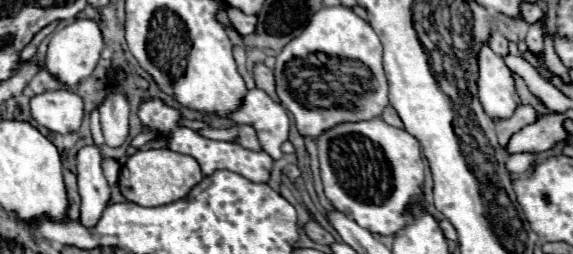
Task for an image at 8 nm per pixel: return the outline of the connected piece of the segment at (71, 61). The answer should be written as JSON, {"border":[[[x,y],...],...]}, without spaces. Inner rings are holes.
{"border":[[[76,18],[74,22],[66,24],[58,32],[54,32],[54,36],[48,44],[48,52],[46,52],[46,70],[68,86],[78,84],[92,74],[92,70],[96,68],[96,64],[100,60],[102,48],[104,48],[104,40],[102,40],[102,32],[100,32],[98,24],[90,18]]]}

